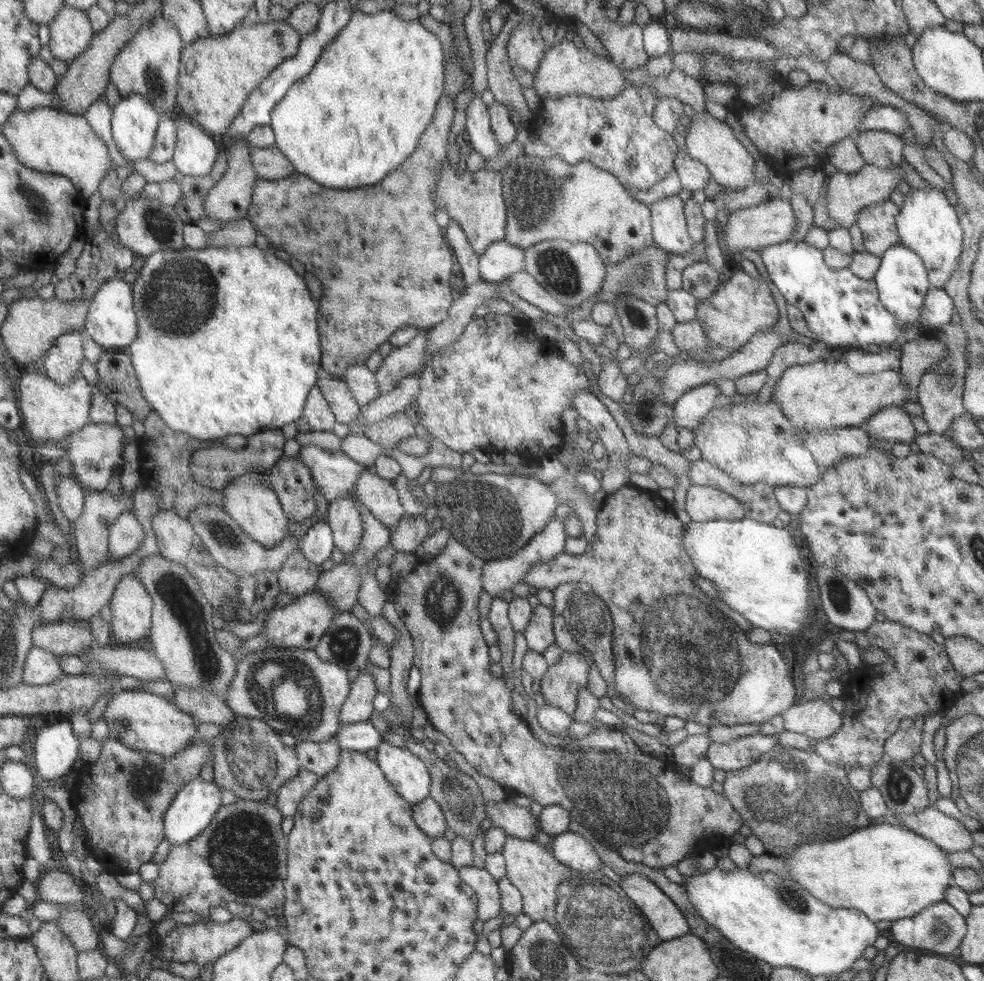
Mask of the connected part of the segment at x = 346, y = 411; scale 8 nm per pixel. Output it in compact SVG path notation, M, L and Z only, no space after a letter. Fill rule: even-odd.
M320 370L318 376L318 387L324 398L330 403L335 419L348 425L355 421L360 414L361 406L352 396L352 391L348 389L347 383L342 378L330 375L326 370Z

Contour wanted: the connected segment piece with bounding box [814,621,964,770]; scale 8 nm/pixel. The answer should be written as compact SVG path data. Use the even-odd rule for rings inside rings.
M876 621L866 631L871 646L880 648L887 653L887 660L878 665L865 664L864 672L849 670L850 676L843 686L845 710L841 714L842 727L831 737L816 741L814 750L820 753L830 764L837 767L852 768L860 766L872 770L886 755L885 745L888 739L899 731L900 722L905 718L912 720L917 716L926 717L936 711L944 711L962 694L962 679L964 677L954 669L943 645L936 644L929 635L916 632L907 625L897 624L895 621Z

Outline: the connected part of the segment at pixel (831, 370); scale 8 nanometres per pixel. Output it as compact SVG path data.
M839 355L835 359L820 360L787 368L776 383L772 392L772 400L780 405L784 416L787 416L799 429L835 429L859 426L870 420L876 412L882 411L883 408L902 406L905 402L912 400L912 390L906 386L903 373L898 370L855 373L848 367L847 360Z

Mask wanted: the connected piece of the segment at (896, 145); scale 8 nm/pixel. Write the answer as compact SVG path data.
M862 131L855 138L855 146L866 164L891 170L902 164L902 137L884 131Z

